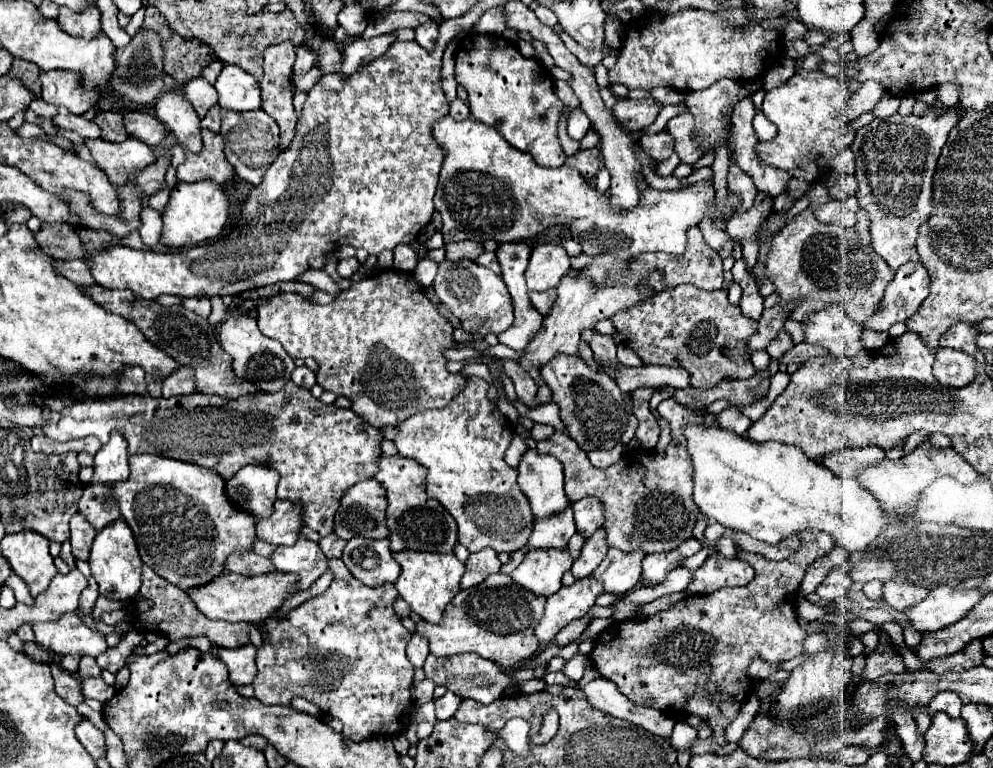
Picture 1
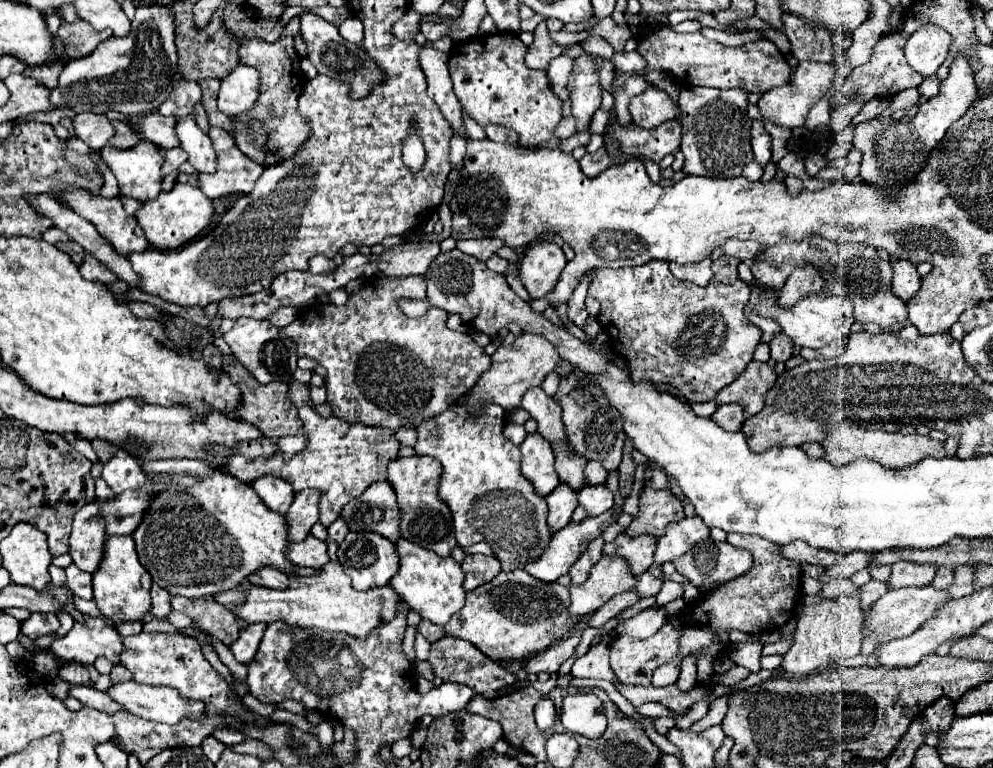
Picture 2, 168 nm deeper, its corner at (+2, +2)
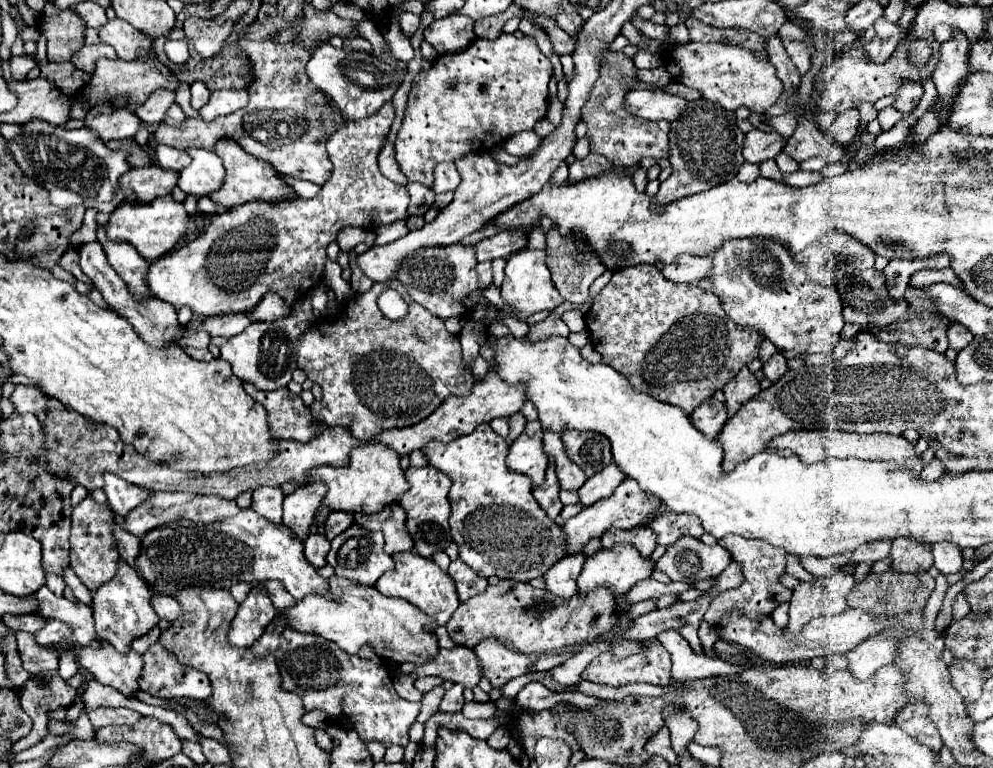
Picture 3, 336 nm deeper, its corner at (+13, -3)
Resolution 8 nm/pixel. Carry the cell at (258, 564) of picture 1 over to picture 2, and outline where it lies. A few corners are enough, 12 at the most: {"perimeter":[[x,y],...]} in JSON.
{"perimeter":[[264,566],[248,582],[268,588],[286,588],[288,576]]}

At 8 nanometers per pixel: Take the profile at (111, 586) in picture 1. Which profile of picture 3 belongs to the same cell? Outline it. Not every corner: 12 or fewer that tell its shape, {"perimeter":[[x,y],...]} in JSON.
{"perimeter":[[123,559],[93,593],[99,637],[119,653],[159,623],[147,583]]}

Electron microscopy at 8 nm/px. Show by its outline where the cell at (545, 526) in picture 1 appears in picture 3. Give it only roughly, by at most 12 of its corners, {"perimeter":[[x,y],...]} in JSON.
{"perimeter":[[547,465],[543,485],[533,489],[533,497],[551,519],[557,519],[559,481],[555,465]]}

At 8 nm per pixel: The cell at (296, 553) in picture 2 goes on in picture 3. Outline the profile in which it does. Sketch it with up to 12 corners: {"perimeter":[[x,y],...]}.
{"perimeter":[[321,533],[305,541],[305,557],[315,567],[327,565],[329,541]]}

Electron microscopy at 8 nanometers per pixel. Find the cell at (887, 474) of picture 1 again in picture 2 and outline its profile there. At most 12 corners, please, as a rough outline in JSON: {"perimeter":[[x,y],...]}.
{"perimeter":[[838,426],[822,442],[834,464],[870,458],[884,468],[910,468],[944,458],[930,436]]}

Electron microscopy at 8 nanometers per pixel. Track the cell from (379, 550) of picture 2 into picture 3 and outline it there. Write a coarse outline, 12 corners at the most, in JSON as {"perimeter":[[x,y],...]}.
{"perimeter":[[351,525],[331,541],[335,575],[375,585],[393,559],[383,533]]}

